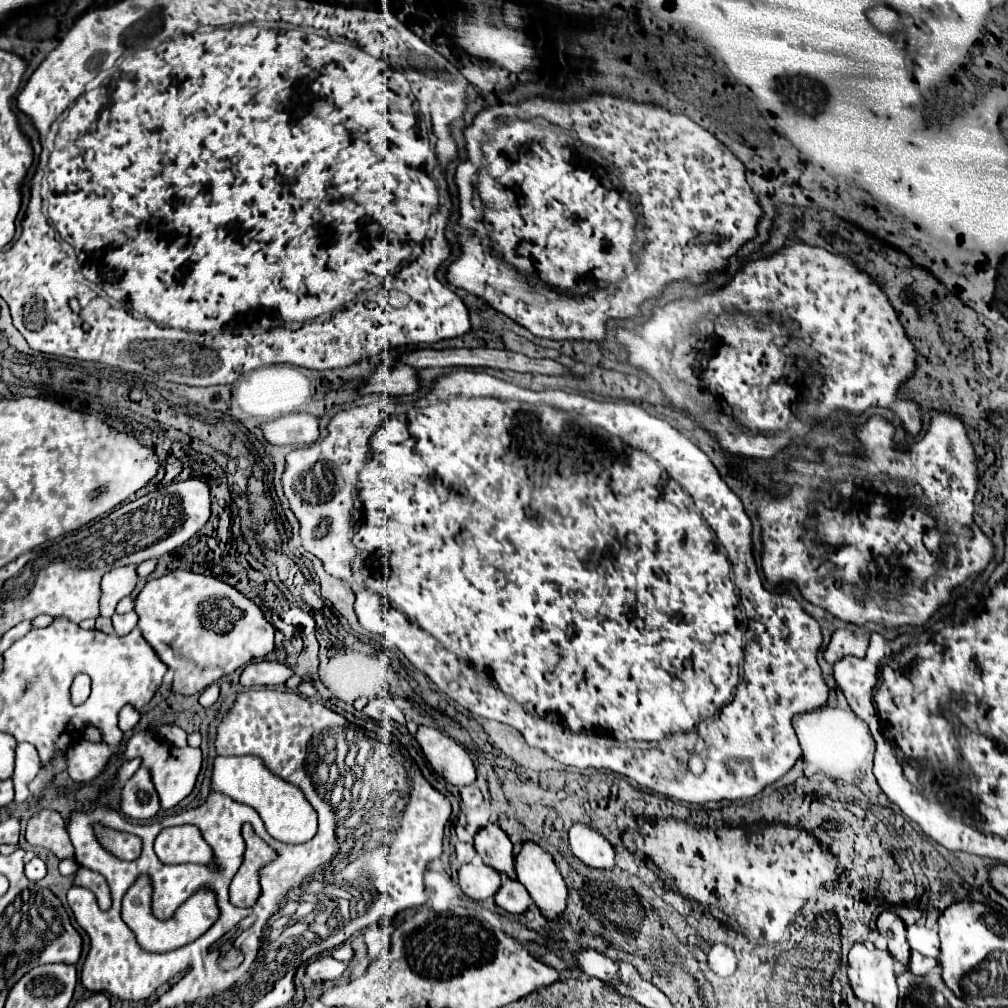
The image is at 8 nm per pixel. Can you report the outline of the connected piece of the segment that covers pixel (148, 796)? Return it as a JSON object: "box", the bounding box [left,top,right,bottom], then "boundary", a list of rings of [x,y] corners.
{"box":[121,768,159,820],"boundary":[[[139,768],[121,790],[121,812],[131,820],[147,820],[159,812],[159,798],[149,770]]]}

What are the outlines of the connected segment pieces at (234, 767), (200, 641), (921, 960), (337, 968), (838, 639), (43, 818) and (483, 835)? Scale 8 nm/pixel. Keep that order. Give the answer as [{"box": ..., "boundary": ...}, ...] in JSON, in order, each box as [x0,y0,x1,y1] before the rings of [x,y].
[{"box":[211,756,317,844],"boundary":[[[217,756],[213,760],[213,772],[211,772],[211,792],[221,792],[231,796],[233,800],[253,806],[261,820],[265,822],[267,832],[285,844],[303,844],[309,842],[317,832],[317,812],[313,806],[307,804],[305,796],[299,788],[293,784],[287,784],[285,780],[271,774],[263,762],[255,756],[243,758],[233,756],[223,758]]]},{"box":[135,570,273,696],"boundary":[[[175,570],[167,576],[149,580],[135,598],[135,612],[139,614],[139,630],[143,632],[143,638],[153,646],[157,656],[165,660],[167,668],[175,672],[171,690],[183,696],[203,692],[221,676],[233,674],[239,666],[245,666],[255,658],[263,658],[273,650],[273,628],[263,618],[263,612],[233,586],[213,576]]]},{"box":[909,952,937,976],"boundary":[[[913,952],[913,954],[911,954],[909,970],[911,970],[915,976],[925,976],[933,966],[937,966],[937,960],[935,960],[935,958],[921,956],[919,952]]]},{"box":[307,954,347,982],"boundary":[[[329,954],[327,956],[319,956],[315,960],[311,960],[311,964],[307,966],[307,974],[315,980],[315,982],[323,982],[323,980],[335,980],[339,978],[347,968],[347,962],[335,960]]]},{"box":[823,628,869,664],"boundary":[[[843,628],[843,630],[837,630],[831,636],[831,642],[829,642],[827,650],[823,652],[823,658],[827,660],[827,664],[835,664],[835,662],[839,662],[845,656],[861,658],[867,652],[867,644],[869,644],[867,634],[857,636],[851,630]]]},{"box":[25,810,71,858],"boundary":[[[39,810],[27,820],[25,840],[31,846],[51,850],[57,858],[71,858],[71,842],[65,828],[65,820],[55,810]]]},{"box":[475,824,515,880],"boundary":[[[487,824],[481,832],[477,832],[475,852],[481,856],[481,860],[487,866],[515,880],[513,844],[497,824]]]}]

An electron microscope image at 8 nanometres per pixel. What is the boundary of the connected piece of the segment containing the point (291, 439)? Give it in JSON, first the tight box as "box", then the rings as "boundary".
{"box":[261,414,319,446],"boundary":[[[287,414],[271,422],[261,424],[263,438],[275,446],[287,444],[313,444],[319,438],[319,420],[311,414]]]}

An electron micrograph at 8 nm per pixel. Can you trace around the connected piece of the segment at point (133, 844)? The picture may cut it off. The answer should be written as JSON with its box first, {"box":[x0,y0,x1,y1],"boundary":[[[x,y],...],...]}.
{"box":[95,824,141,860],"boundary":[[[96,824],[95,835],[106,850],[111,850],[119,858],[131,860],[141,854],[141,840],[133,834],[113,832],[109,828],[103,828],[100,824]]]}

